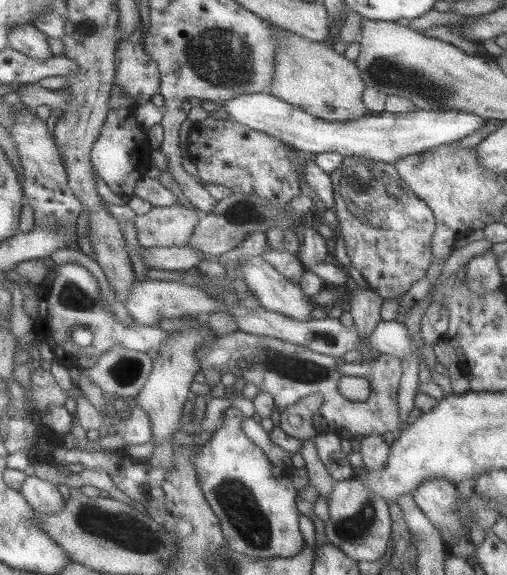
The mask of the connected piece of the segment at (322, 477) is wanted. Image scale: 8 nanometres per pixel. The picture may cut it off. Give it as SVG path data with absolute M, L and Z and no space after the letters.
M313 438L305 440L305 447L302 452L305 459L305 471L303 473L309 475L309 483L318 490L319 496L331 498L331 494L335 485L335 480L328 474L326 467L318 456Z

